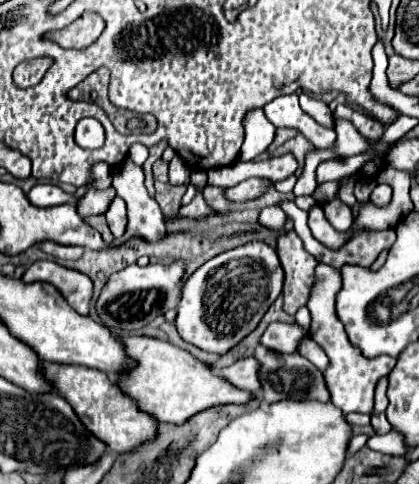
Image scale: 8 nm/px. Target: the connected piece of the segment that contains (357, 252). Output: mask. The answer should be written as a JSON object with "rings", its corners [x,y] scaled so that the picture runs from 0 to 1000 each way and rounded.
{"rings":[[[668,415],[663,419],[663,428],[687,444],[687,448],[697,448],[697,457],[702,457],[702,477],[706,477],[706,486],[721,494],[721,502],[726,502],[726,514],[754,535],[754,539],[764,539],[764,543],[778,543],[778,548],[792,548],[792,552],[802,552],[802,556],[811,556],[811,552],[821,552],[821,548],[859,548],[859,552],[883,552],[897,535],[902,535],[902,527],[916,519],[916,514],[931,514],[936,510],[936,502],[945,498],[945,481],[940,481],[940,473],[926,473],[926,477],[869,477],[869,481],[850,481],[811,519],[788,519],[788,514],[778,514],[764,498],[754,498],[749,490],[745,490],[745,481],[740,481],[740,473],[735,473],[735,461],[730,461],[730,452],[735,452],[735,444],[730,444],[730,436],[721,436],[721,432],[711,432],[706,428],[706,419],[702,415]]]}

